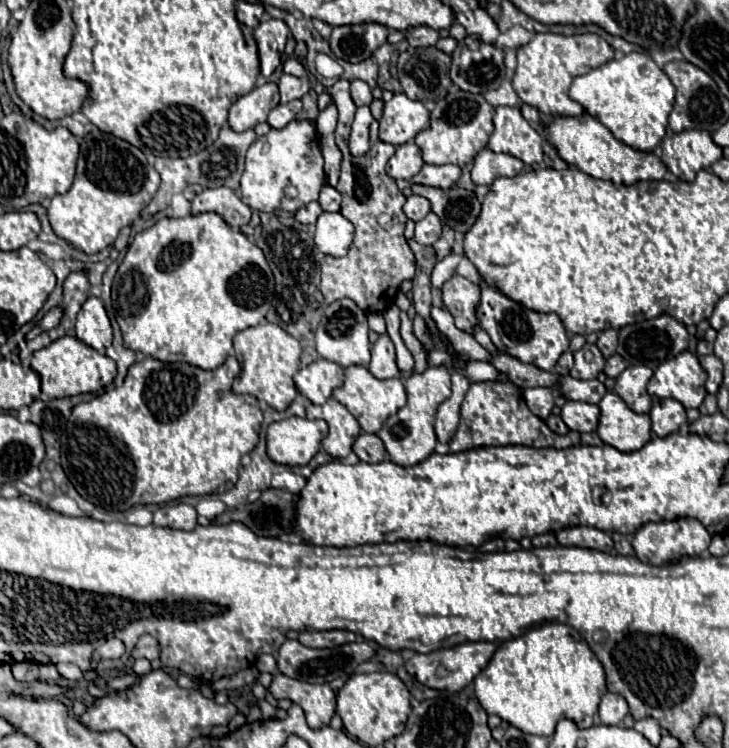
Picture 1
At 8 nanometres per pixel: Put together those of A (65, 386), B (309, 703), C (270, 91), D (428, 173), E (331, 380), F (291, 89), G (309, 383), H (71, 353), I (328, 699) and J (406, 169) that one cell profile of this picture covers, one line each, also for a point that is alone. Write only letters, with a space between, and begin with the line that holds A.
A H
B I
C
D
E G
F
J

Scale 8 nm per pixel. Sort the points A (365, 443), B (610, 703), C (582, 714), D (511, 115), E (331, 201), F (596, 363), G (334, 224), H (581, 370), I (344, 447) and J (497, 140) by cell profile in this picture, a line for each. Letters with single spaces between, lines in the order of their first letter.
A
B
C
D J
E
F H
G
I

